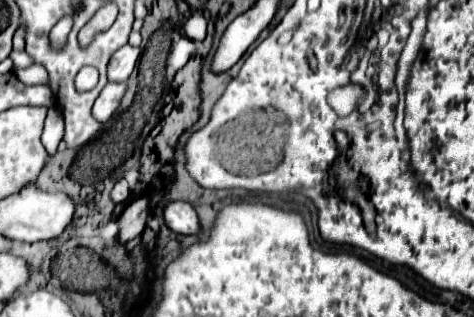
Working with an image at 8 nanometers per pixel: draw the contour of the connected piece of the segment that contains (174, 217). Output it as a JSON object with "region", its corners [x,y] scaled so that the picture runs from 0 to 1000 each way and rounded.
{"region":[[[357,637],[344,656],[348,707],[373,738],[416,738],[420,732],[420,688],[403,644],[395,637]]]}

